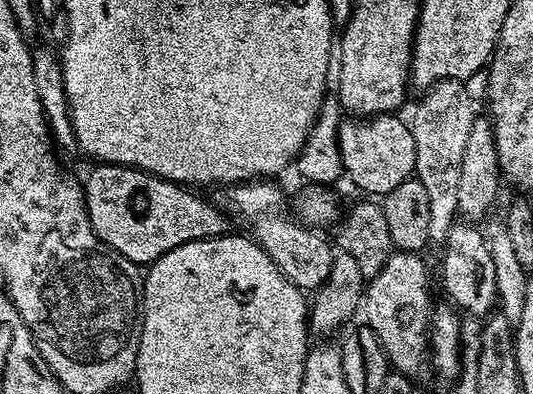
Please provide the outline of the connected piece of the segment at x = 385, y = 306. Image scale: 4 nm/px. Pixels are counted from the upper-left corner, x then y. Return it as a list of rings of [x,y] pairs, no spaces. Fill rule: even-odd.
[[[394,252],[380,268],[375,278],[369,279],[364,290],[365,325],[376,332],[376,340],[386,353],[386,359],[399,374],[414,376],[428,356],[428,329],[431,327],[432,301],[426,266],[414,252]]]

